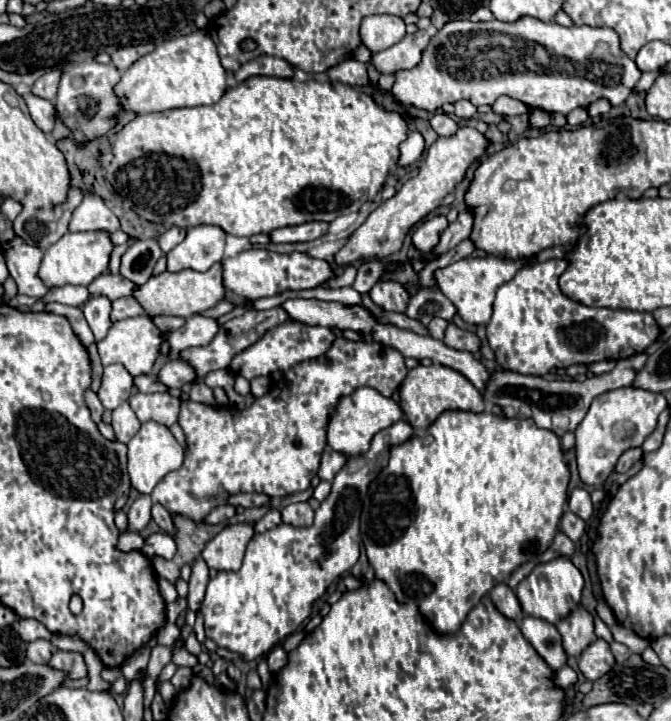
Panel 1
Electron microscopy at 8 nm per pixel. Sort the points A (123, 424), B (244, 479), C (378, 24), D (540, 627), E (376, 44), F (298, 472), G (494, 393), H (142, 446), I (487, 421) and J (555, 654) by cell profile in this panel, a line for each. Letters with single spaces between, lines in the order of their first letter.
A
B F
C E
D J
G
H
I

